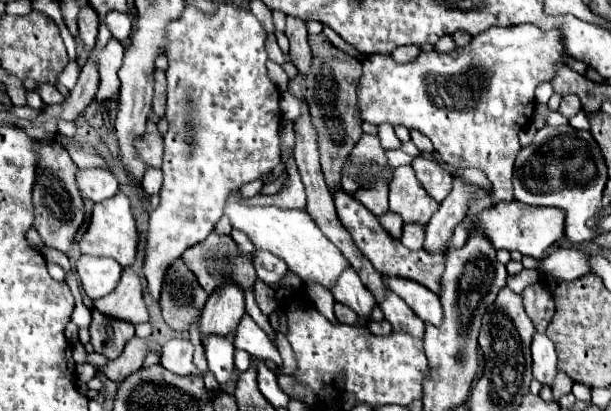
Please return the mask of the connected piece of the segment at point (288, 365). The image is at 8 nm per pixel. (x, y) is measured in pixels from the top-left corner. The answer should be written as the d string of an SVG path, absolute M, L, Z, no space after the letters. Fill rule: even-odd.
M280 332L276 334L276 347L283 361L283 366L279 370L279 373L293 375L297 367L294 353L286 336Z

